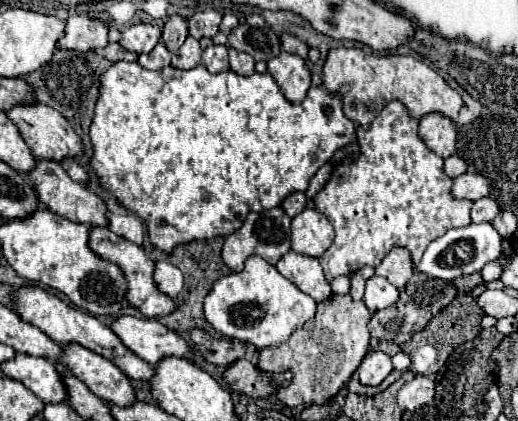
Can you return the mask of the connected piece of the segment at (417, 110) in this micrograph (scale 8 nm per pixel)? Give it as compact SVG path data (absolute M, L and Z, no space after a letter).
M332 49L324 63L324 87L330 93L342 93L344 115L358 127L368 129L386 103L398 99L404 103L410 117L420 119L428 113L442 113L456 123L458 111L464 107L462 97L426 63L410 55L372 55L362 49Z

